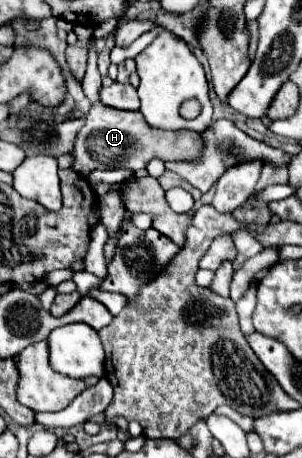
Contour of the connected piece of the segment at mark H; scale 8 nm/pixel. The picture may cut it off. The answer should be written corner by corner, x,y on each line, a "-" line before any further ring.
88,39
88,75
82,79
82,89
86,97
92,103
92,109
86,115
86,125
76,137
74,143
74,171
78,175
88,177
90,171
94,169
130,169
138,171
148,165
150,159
162,159
162,161
188,161
194,163
202,157
202,133
182,129
182,131
164,131
164,129
154,129
146,123
144,115
137,111
125,111
120,109
110,109
102,103
98,103
98,85
100,85
100,75
98,75
98,53
96,53
96,39

